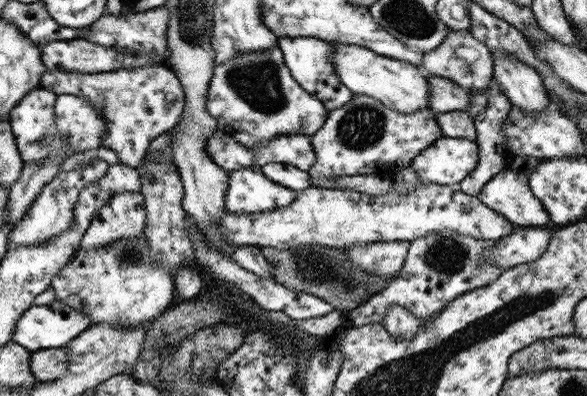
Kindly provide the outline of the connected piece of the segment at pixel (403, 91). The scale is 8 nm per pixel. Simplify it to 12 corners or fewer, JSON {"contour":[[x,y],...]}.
{"contour":[[334,42],[340,82],[390,110],[429,106],[426,72],[355,44]]}

